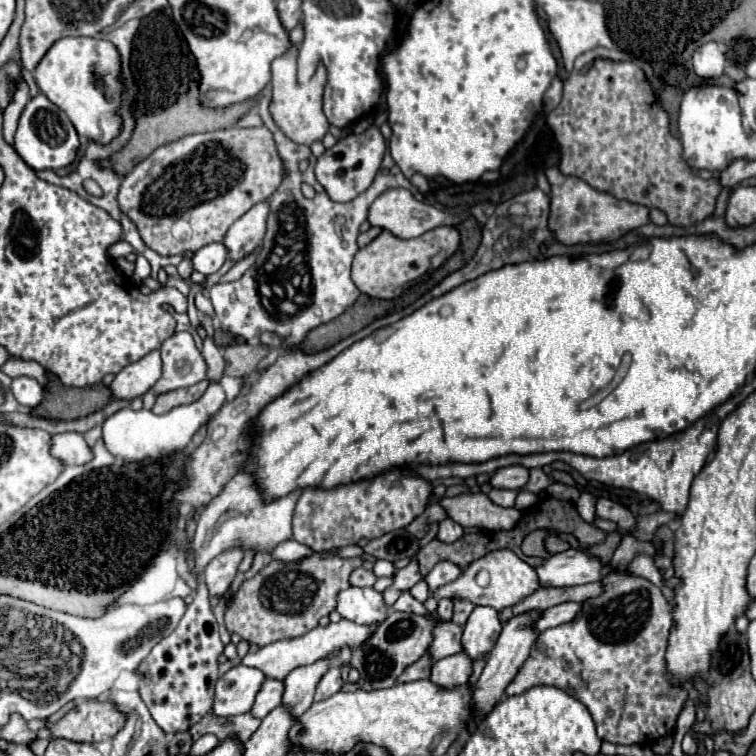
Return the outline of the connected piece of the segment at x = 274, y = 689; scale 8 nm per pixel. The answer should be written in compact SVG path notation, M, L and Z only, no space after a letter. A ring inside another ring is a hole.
M266 680L256 694L256 702L250 708L250 714L254 718L264 718L268 712L272 712L282 702L282 682L270 682Z

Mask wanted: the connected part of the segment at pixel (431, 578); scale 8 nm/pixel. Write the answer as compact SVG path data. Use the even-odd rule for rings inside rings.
M438 562L438 564L428 572L428 576L426 576L424 580L428 582L430 590L436 590L438 586L444 586L444 584L456 580L460 572L462 572L460 566L454 564L454 562Z

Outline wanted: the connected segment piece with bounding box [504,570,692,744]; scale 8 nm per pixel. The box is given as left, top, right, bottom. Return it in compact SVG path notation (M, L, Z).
M610 570L610 572L602 574L600 584L602 584L602 594L596 596L596 598L584 600L584 602L580 604L580 612L576 614L576 618L574 618L572 622L566 622L566 624L562 624L562 626L556 626L556 628L550 628L550 630L544 630L544 632L538 634L536 642L532 644L530 656L526 658L526 662L522 664L522 668L518 670L518 674L514 676L514 680L508 684L504 696L516 696L516 694L522 694L524 690L528 690L528 688L532 688L532 686L542 686L542 684L546 684L546 686L556 686L556 688L564 690L566 694L574 696L576 700L580 700L580 702L588 708L588 712L590 712L590 716L592 716L592 720L594 720L594 724L596 724L596 728L598 728L598 736L600 736L602 740L612 742L612 744L650 744L650 742L656 742L656 740L660 740L660 738L664 738L664 736L668 736L668 734L674 732L678 714L682 712L682 706L684 706L684 702L688 700L688 690L692 688L692 686L674 686L674 684L670 682L670 674L668 674L668 668L666 668L666 658L664 658L664 654L666 654L666 648L668 648L668 636L670 636L672 628L674 628L672 606L668 604L668 600L664 598L664 594L662 594L662 590L660 590L658 586L654 586L650 580L646 580L646 578L642 578L642 576L634 576L634 574L630 574L630 572Z

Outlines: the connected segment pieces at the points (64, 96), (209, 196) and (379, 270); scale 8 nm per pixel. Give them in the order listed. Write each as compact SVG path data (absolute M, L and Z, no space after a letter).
M60 38L52 44L52 48L44 54L42 62L34 70L34 78L38 88L46 94L46 98L56 104L60 110L68 114L78 134L84 134L96 142L110 142L120 132L120 118L116 114L120 106L120 58L108 40L102 38Z
M224 128L216 132L184 136L172 144L160 146L154 154L142 160L128 176L124 176L116 200L120 210L132 220L144 244L160 256L188 254L198 248L220 242L226 230L246 214L254 204L264 202L282 182L282 160L278 158L270 130L260 128Z
M436 226L412 240L396 240L390 232L382 230L368 246L360 248L352 262L352 282L356 288L374 298L396 298L404 284L420 278L430 270L430 266L440 266L446 258L450 258L460 244L460 234L452 226Z

